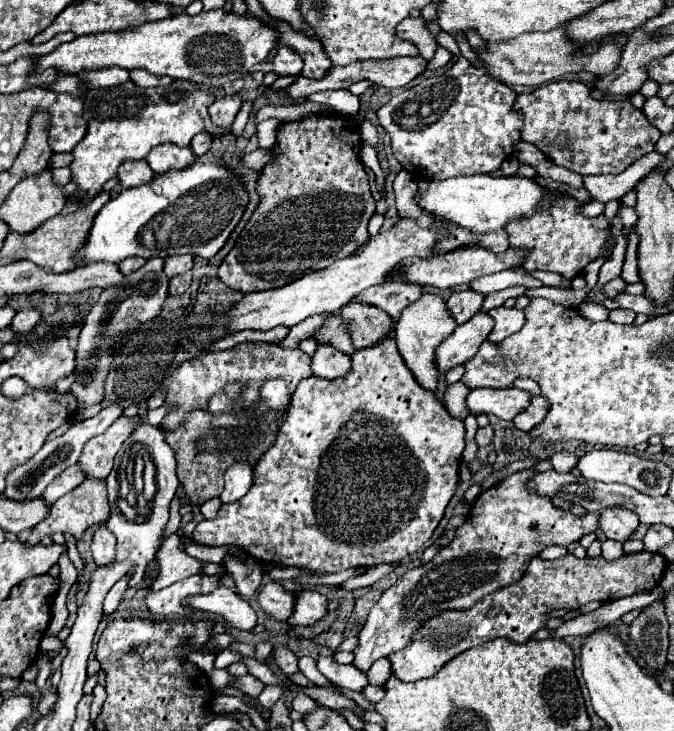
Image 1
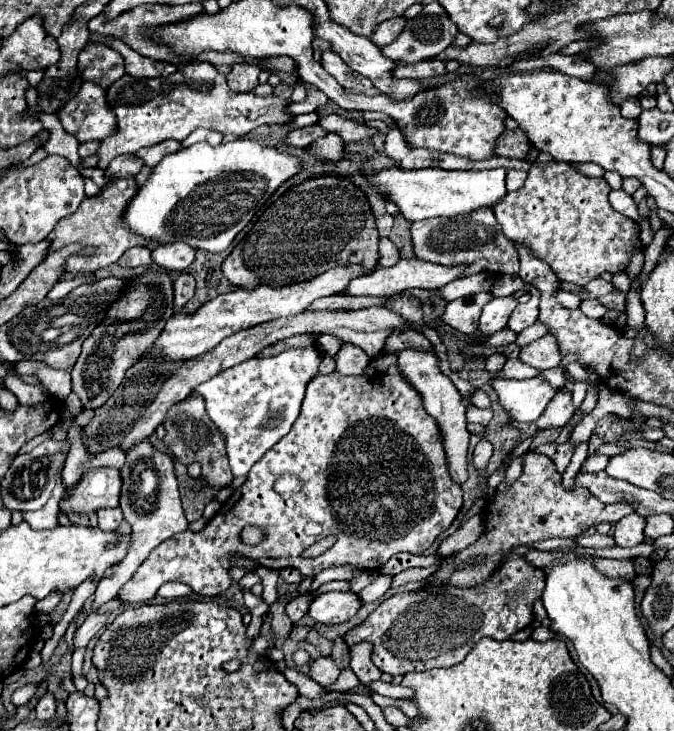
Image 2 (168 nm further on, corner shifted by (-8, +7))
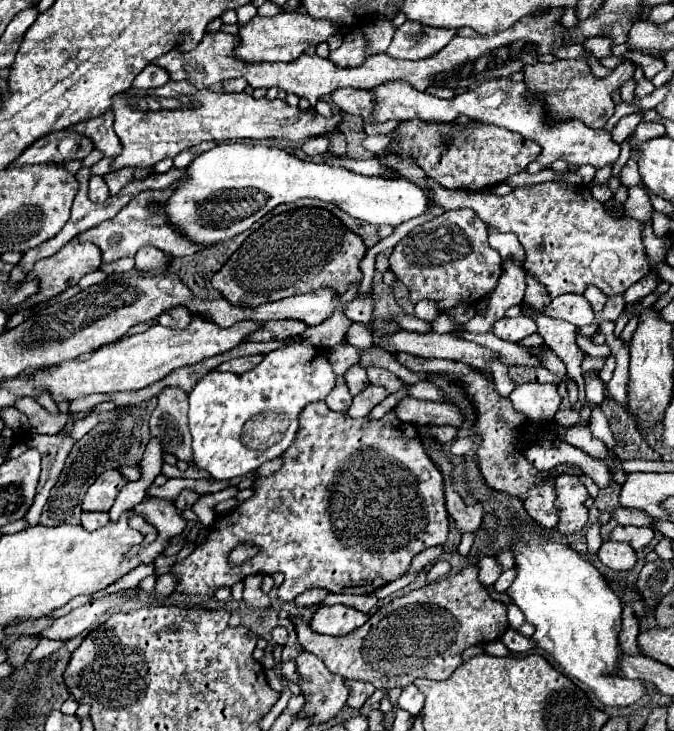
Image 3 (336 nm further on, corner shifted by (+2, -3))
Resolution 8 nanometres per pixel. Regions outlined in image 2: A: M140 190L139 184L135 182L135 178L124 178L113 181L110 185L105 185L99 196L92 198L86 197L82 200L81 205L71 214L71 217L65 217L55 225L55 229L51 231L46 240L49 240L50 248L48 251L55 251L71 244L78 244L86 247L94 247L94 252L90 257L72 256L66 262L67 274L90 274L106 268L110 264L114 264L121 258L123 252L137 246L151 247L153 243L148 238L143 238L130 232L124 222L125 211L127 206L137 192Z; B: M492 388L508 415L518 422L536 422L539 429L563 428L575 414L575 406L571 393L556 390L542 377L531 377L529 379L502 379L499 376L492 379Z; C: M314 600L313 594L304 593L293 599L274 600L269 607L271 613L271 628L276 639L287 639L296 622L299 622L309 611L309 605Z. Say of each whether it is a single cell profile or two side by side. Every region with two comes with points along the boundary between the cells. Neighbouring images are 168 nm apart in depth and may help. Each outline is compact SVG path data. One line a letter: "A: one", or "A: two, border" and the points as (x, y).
A: one
B: two, border (558, 391), (551, 398), (551, 401), (537, 422)
C: two, border (292, 599), (286, 604), (284, 611), (293, 625)

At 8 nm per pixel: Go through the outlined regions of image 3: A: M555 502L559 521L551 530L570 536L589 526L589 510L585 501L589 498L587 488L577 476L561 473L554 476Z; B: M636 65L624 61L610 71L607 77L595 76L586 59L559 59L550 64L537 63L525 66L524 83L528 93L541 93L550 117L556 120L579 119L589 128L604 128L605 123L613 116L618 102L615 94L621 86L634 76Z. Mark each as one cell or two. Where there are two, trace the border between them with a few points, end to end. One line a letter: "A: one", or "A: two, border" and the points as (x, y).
A: one
B: one

